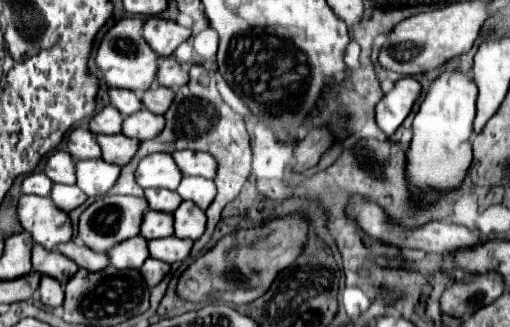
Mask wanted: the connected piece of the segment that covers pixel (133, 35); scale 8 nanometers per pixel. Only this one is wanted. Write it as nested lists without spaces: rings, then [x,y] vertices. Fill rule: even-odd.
[[[138,16],[124,18],[114,28],[110,28],[106,32],[106,36],[102,38],[102,42],[98,46],[96,64],[100,66],[102,76],[106,78],[106,82],[114,88],[146,92],[156,80],[156,68],[158,68],[160,56],[144,40],[142,26],[144,26],[144,20],[138,18]]]

